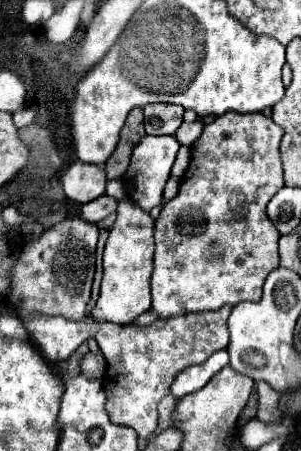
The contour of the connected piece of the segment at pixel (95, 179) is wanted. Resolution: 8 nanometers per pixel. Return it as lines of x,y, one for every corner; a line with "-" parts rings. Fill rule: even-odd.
80,161
72,163
62,175
66,197
82,205
98,199
104,193
106,181
108,179
102,167
80,163

